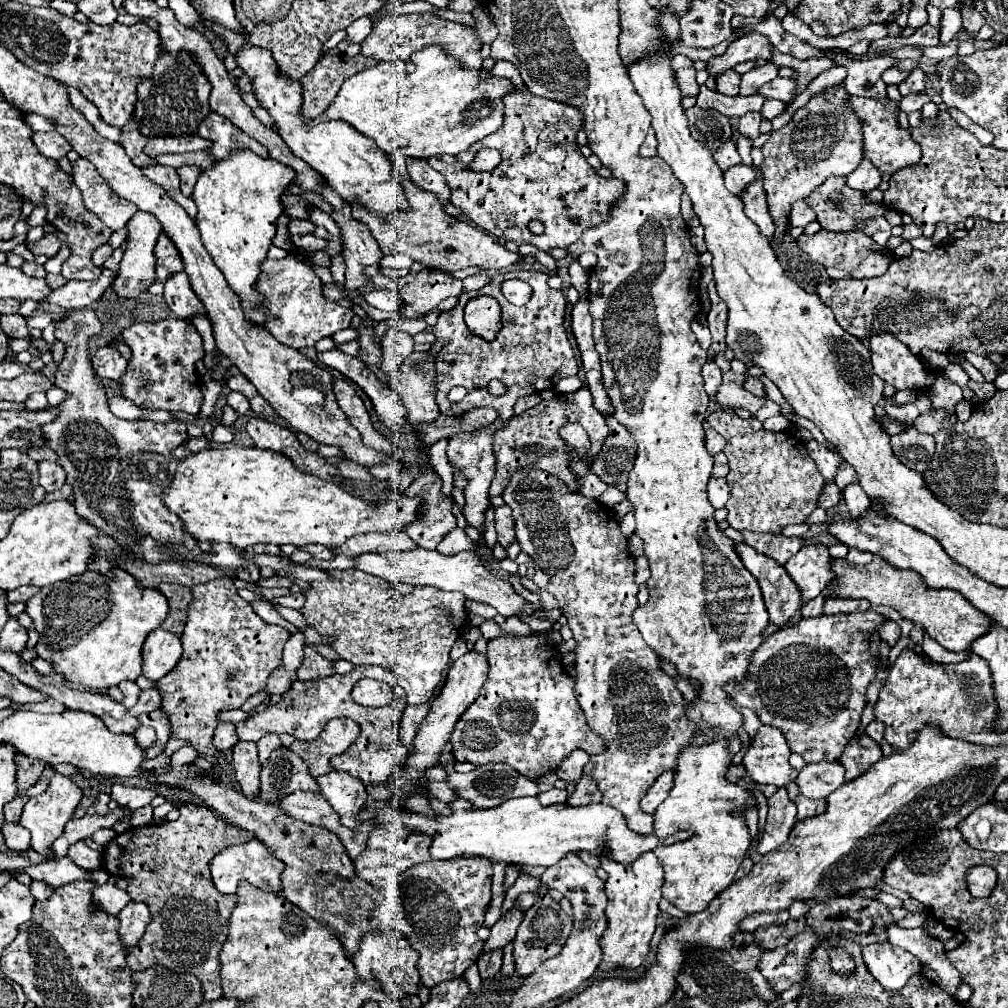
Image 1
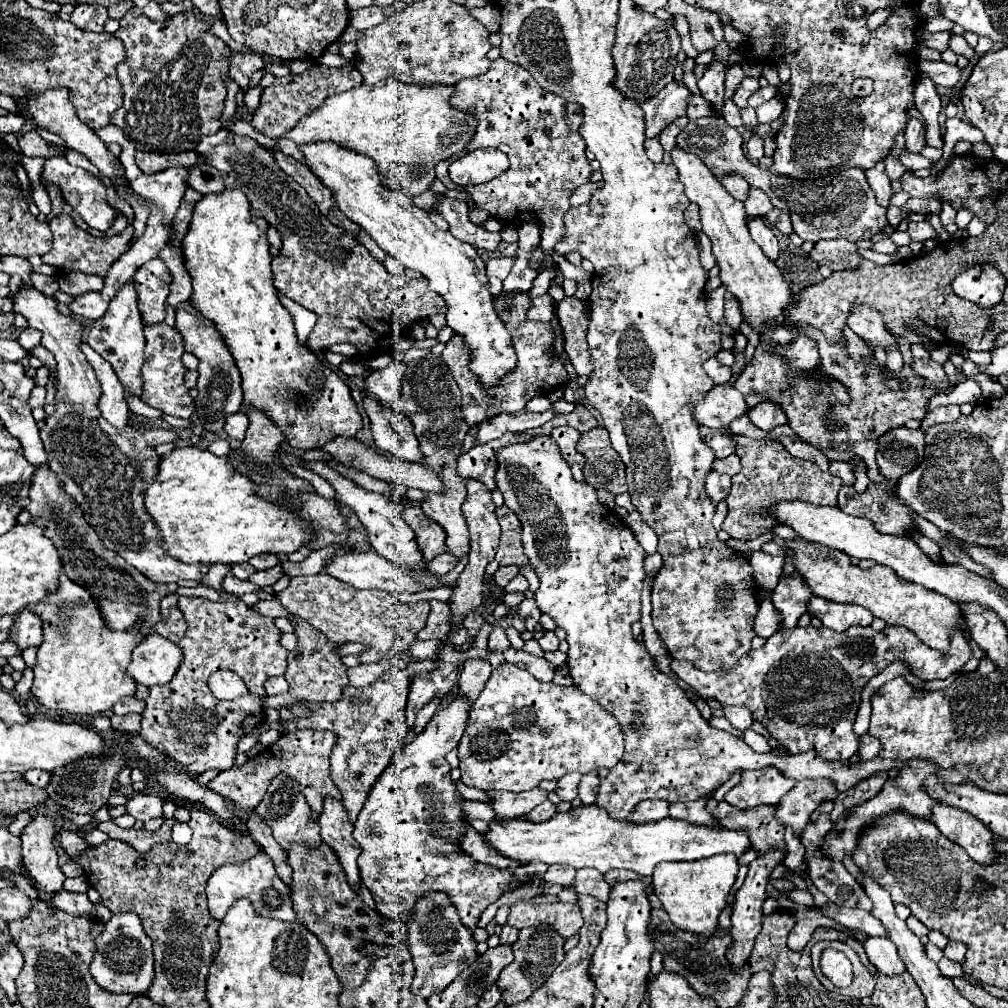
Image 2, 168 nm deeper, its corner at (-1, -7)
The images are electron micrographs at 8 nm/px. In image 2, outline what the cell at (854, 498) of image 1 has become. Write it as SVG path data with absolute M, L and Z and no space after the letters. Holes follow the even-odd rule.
M860 464L858 468L854 468L854 474L856 474L856 484L854 484L854 488L856 488L856 492L866 492L866 488L868 488L868 484L870 484L870 480L868 480L868 476L866 476L866 466L864 464Z

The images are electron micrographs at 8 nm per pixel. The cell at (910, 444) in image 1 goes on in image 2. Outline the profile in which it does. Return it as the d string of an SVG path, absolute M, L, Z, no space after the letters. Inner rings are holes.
M904 426L890 430L878 442L880 442L876 452L878 468L886 478L896 478L896 480L900 480L904 474L908 474L922 462L926 448L924 432L910 430Z

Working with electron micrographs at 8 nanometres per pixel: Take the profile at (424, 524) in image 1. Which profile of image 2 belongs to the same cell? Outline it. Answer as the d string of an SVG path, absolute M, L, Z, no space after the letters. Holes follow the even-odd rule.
M406 504L402 508L402 518L414 530L418 548L420 548L420 552L422 552L422 556L424 556L426 562L430 562L434 556L438 556L438 554L444 552L444 528L436 526L436 522L432 522L422 512L420 506Z

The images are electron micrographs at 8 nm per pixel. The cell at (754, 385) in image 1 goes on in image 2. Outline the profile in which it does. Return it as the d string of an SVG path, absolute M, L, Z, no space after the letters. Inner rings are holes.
M764 400L760 402L758 406L754 406L750 412L748 412L748 418L762 430L772 430L774 426L778 424L786 424L788 418L784 414L784 410L780 410L780 406L776 406L774 402L770 400Z

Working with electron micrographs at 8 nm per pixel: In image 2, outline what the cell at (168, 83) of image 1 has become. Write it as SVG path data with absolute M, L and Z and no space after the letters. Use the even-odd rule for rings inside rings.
M130 8L120 20L120 30L114 32L126 46L126 60L116 66L124 88L124 104L112 116L112 124L120 126L136 150L144 152L184 152L196 150L200 136L214 134L222 128L220 116L224 110L226 86L222 76L228 74L230 50L226 42L208 32L208 24L194 18L192 12L174 14L170 22L152 22L140 10Z

